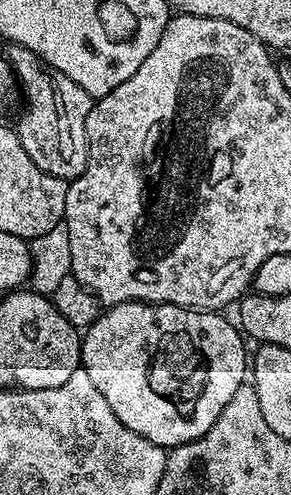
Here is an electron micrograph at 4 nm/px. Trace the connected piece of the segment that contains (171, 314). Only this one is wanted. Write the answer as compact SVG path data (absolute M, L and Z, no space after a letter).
M113 303L83 332L80 344L82 370L90 373L90 381L106 397L106 405L114 409L114 417L134 429L154 445L171 449L202 437L218 421L218 415L230 397L246 382L245 336L235 322L223 319L216 311L179 307L169 303Z

